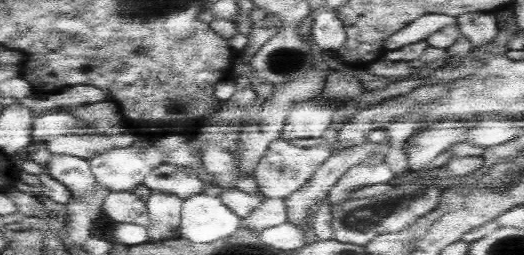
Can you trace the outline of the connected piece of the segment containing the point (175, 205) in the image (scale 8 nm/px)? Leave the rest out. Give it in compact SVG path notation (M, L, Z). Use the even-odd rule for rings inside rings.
M153 192L147 200L149 216L153 224L165 226L165 228L177 228L181 226L181 210L183 210L183 198L175 194L161 194Z

